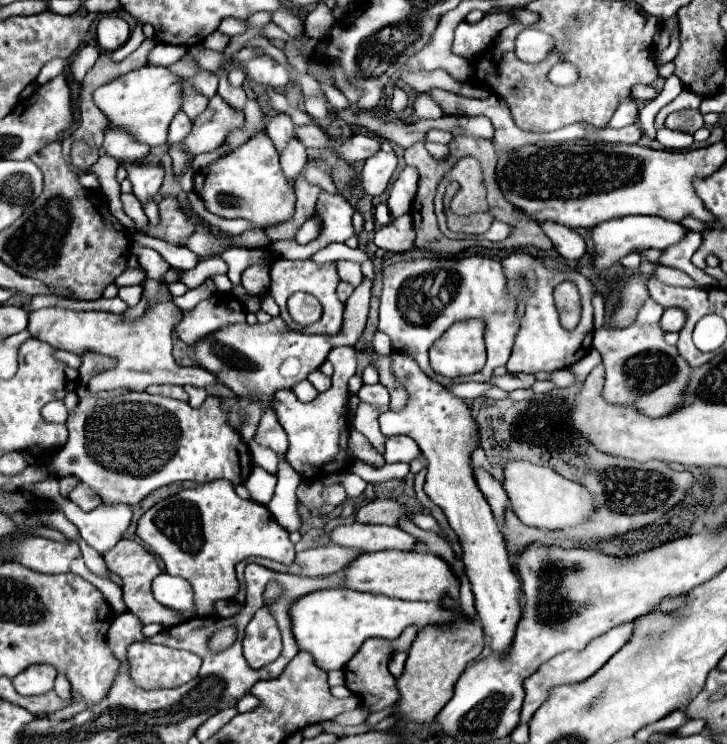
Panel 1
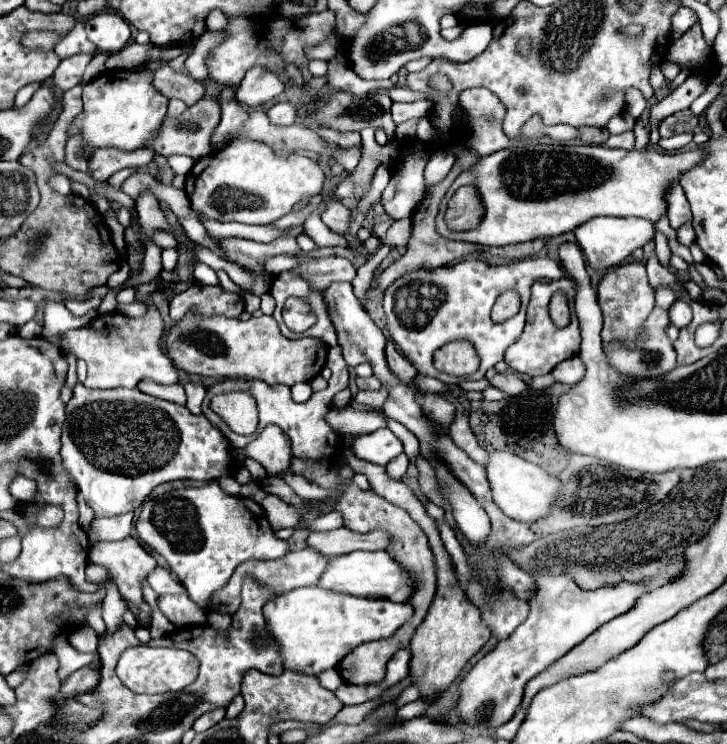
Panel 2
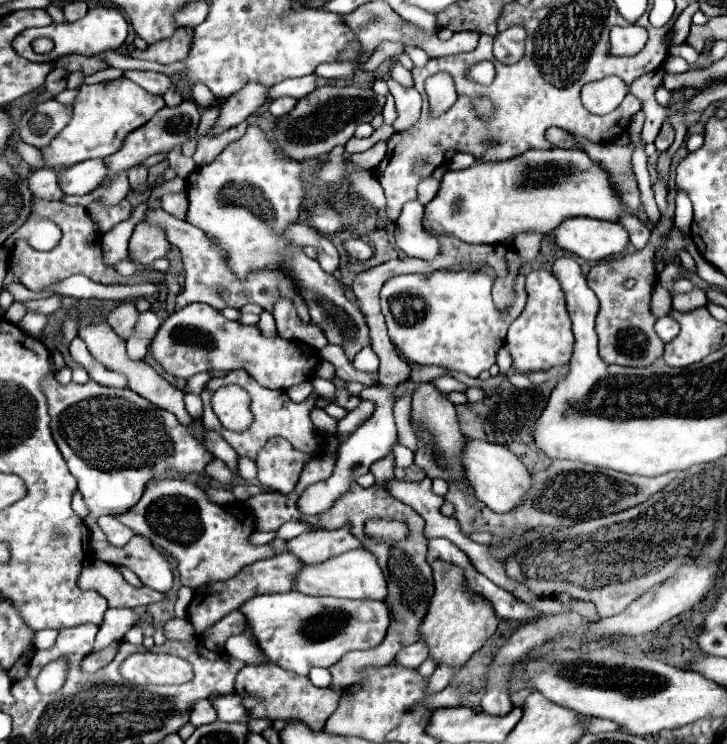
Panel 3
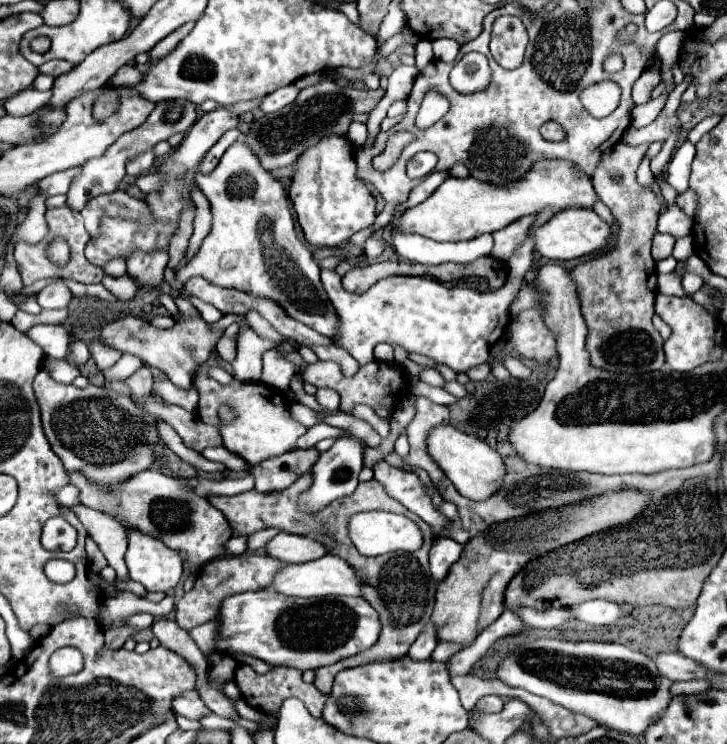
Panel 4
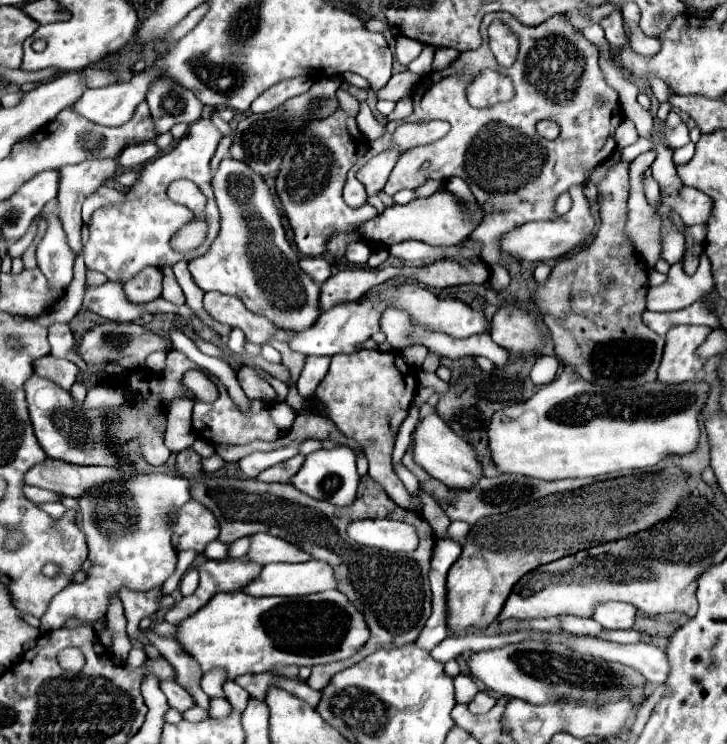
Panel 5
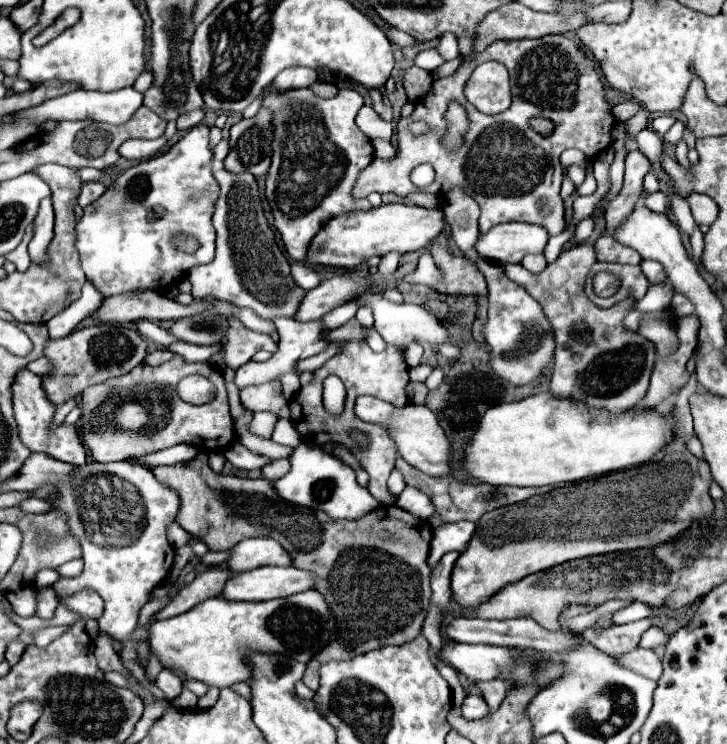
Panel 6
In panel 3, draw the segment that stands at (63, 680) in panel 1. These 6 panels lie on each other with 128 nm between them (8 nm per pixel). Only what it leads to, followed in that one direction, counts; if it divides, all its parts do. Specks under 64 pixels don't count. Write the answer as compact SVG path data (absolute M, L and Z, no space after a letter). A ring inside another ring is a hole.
M108 608L104 622L96 634L93 652L106 648L110 642L122 640L130 626L138 624L138 614L128 608ZM46 629L37 631L34 634L33 644L36 649L48 649L54 645L57 636L57 630Z

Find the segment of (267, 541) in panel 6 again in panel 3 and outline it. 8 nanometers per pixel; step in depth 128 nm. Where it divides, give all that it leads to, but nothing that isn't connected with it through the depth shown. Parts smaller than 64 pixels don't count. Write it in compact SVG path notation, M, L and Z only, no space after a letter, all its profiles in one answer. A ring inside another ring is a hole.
M346 528L306 532L288 542L288 550L300 556L304 564L320 564L332 556L338 556L356 548L362 548L362 542L354 538Z

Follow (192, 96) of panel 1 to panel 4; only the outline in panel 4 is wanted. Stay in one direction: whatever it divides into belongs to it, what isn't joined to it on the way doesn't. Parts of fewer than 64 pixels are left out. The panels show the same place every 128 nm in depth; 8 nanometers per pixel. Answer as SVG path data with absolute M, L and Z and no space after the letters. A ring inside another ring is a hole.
M126 64L116 72L116 76L112 78L110 84L112 86L136 86L136 84L142 82L142 78L144 78L144 74L136 66Z

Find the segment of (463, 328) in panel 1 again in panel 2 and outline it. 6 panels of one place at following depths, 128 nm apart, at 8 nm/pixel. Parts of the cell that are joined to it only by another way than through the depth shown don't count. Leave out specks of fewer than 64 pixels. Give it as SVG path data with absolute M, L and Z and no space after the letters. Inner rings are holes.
M454 340L434 352L434 366L440 372L454 376L468 376L479 367L480 359L468 340Z

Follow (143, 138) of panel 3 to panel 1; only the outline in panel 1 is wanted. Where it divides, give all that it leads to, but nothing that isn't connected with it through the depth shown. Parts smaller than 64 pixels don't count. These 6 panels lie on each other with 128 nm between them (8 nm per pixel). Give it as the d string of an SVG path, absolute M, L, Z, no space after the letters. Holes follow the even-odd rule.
M218 94L210 98L208 108L194 120L190 136L184 140L186 152L192 156L216 150L230 132L242 128L244 112L228 106Z

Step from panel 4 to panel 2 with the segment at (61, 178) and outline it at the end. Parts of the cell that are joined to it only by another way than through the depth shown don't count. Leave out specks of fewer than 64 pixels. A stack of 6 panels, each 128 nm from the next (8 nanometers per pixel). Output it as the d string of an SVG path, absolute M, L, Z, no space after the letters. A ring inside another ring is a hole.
M108 146L108 148L98 148L92 154L92 160L88 160L92 172L90 176L98 182L108 180L114 172L122 170L122 168L140 168L146 166L154 160L155 153L152 148L138 148L132 152L124 152L120 148Z

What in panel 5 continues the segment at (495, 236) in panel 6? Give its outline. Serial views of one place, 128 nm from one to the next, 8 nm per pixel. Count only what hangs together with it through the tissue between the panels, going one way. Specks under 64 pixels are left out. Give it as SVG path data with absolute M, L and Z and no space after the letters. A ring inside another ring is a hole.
M582 186L570 188L570 196L572 196L572 208L564 216L558 216L554 222L528 222L528 224L504 234L500 240L502 252L516 256L518 260L540 262L540 260L558 260L564 254L568 254L570 250L574 250L576 246L580 246L592 234L596 222L594 222L586 196L582 194Z

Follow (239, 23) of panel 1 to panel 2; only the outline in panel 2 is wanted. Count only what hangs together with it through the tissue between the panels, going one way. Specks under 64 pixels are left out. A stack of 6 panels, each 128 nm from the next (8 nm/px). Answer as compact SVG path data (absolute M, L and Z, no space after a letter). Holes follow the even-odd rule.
M214 10L214 12L210 12L206 24L208 24L208 30L218 30L218 32L222 32L222 30L228 26L228 18L226 18L220 10Z

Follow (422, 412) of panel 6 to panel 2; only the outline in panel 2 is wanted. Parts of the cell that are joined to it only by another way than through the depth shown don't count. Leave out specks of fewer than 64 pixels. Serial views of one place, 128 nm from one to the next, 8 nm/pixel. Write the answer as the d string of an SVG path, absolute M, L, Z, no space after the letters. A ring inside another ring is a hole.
M490 452L488 456L488 480L492 486L492 500L500 506L500 510L520 522L536 522L546 518L552 508L558 504L558 494L562 492L562 482L556 476L550 476L536 464L526 462L524 458L512 452Z

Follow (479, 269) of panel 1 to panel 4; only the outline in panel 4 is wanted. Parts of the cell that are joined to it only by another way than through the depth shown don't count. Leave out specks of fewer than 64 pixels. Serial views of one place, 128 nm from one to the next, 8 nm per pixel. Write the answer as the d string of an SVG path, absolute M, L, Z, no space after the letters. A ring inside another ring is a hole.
M542 212L536 216L534 224L526 232L526 240L516 248L516 252L510 256L508 261L508 282L496 290L496 292L478 292L474 288L460 288L460 286L446 286L434 278L428 276L388 276L376 282L366 294L350 294L342 288L342 276L338 276L334 270L322 270L322 284L328 292L328 298L332 300L338 316L340 316L340 336L334 340L338 346L346 348L360 364L368 364L374 358L374 346L378 342L388 342L388 344L398 344L406 352L422 354L432 358L434 362L446 364L454 368L456 372L466 372L474 366L486 364L490 360L490 348L496 344L500 336L506 336L506 328L510 322L510 306L516 300L516 294L520 286L524 284L524 274L530 270L532 260L534 260L534 240L532 240L532 230L548 222L552 216L548 212Z

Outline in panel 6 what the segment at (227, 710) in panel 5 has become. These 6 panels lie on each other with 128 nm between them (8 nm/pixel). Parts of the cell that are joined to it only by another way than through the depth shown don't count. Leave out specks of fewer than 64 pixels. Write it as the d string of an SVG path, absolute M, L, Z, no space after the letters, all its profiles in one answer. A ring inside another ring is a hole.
M209 686L208 692L204 696L199 698L197 707L200 709L211 708L217 702L219 693L220 693L219 688L216 688L214 686Z

